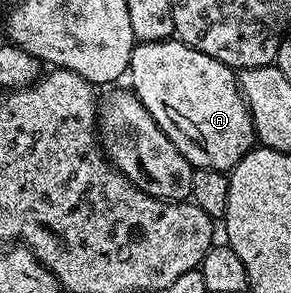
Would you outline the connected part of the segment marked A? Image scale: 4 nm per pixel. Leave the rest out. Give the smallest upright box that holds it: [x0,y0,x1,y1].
[129,39,256,173]

